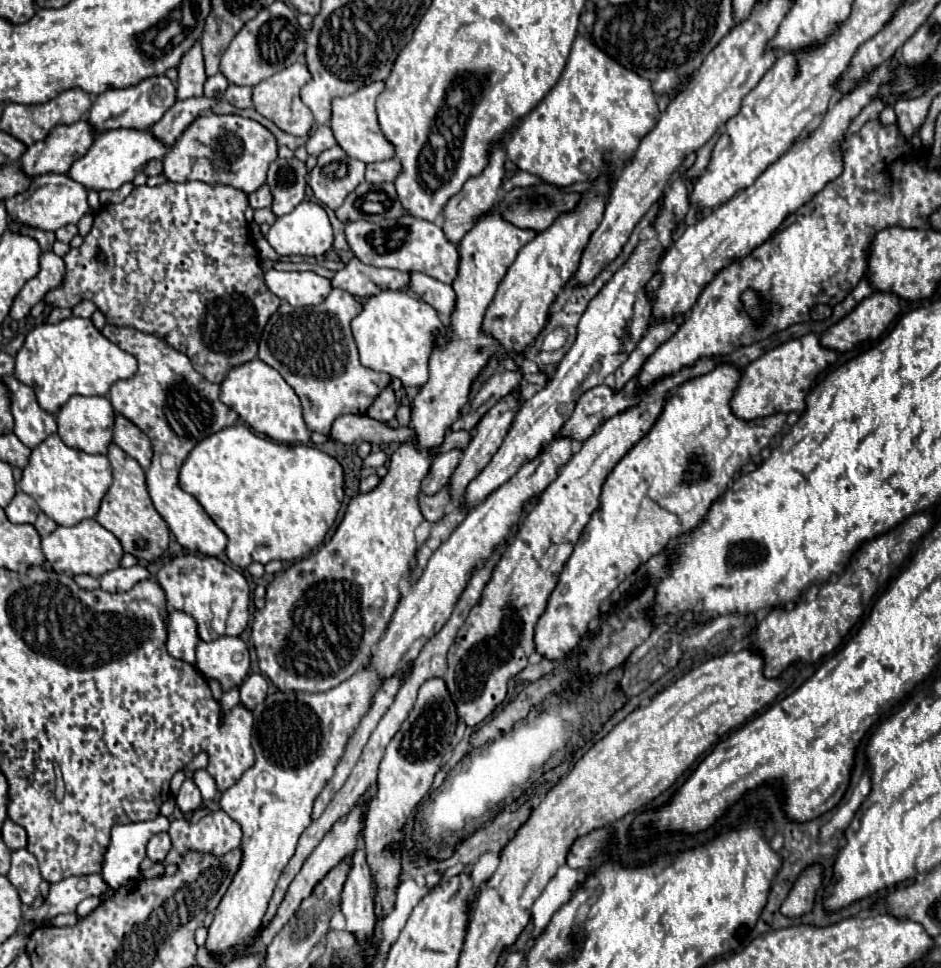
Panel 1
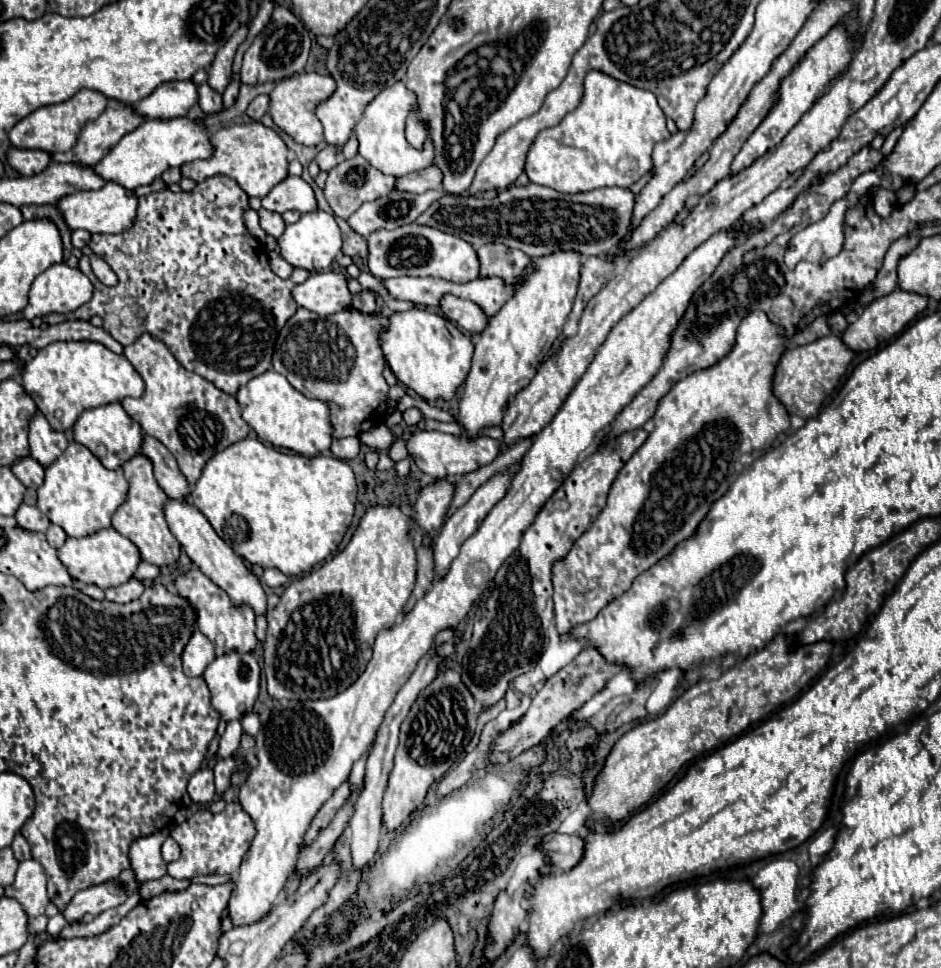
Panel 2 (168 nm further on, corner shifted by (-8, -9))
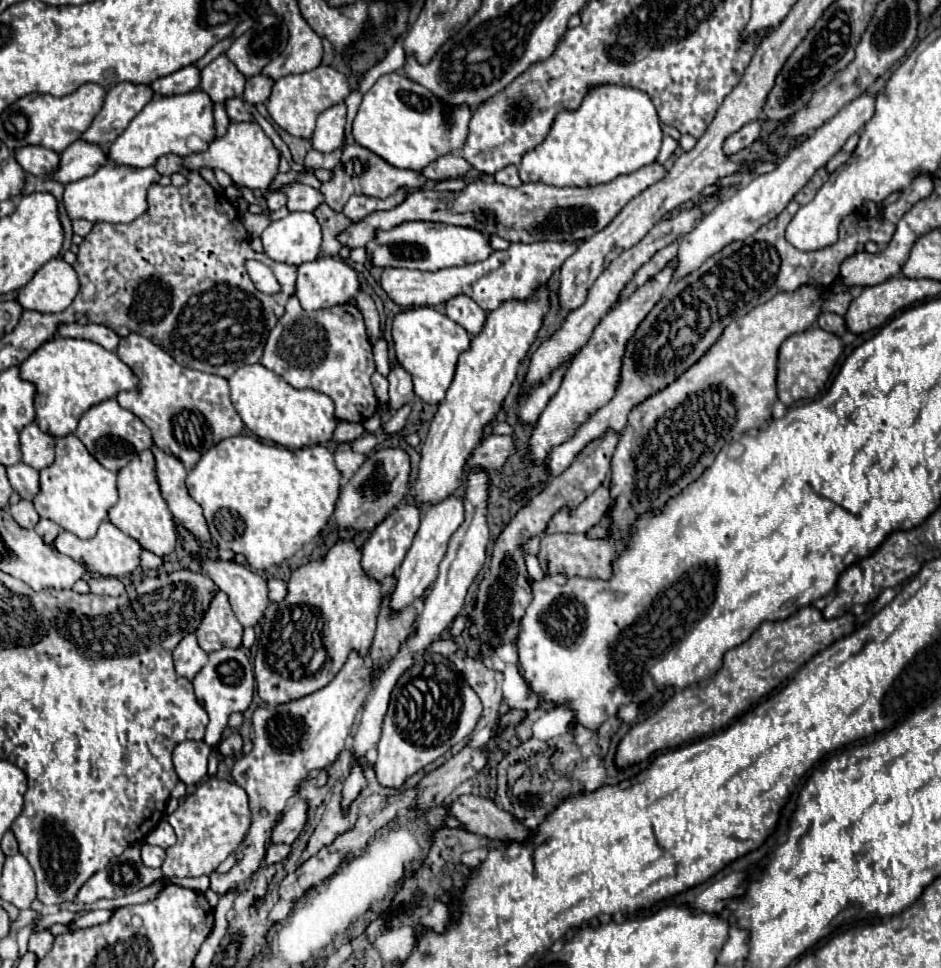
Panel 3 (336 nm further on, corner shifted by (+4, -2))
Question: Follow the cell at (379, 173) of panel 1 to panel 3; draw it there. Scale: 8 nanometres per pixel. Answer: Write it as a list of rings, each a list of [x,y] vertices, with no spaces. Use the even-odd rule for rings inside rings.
[[[461,155],[439,157],[431,165],[427,165],[421,173],[429,181],[445,181],[445,179],[461,179],[461,177],[465,177],[465,179],[481,177],[481,173],[477,173],[477,169],[473,169],[473,165],[469,165],[469,161],[465,161]]]

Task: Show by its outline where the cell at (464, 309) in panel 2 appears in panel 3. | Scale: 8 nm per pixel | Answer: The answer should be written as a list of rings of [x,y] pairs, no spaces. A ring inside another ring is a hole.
[[[457,295],[447,301],[447,317],[465,327],[471,335],[479,335],[485,325],[487,313],[473,299]]]

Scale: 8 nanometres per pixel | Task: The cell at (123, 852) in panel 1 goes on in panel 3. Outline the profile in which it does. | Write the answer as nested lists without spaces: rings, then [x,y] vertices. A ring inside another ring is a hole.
[[[143,843],[141,847],[141,859],[147,867],[161,867],[161,863],[165,861],[165,849],[161,847],[153,847],[149,843]]]

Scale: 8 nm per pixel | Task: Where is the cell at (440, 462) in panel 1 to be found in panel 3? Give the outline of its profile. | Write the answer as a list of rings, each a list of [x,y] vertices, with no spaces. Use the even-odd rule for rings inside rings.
[[[415,505],[411,507],[401,507],[395,509],[375,531],[373,535],[365,541],[363,549],[361,549],[361,569],[365,569],[365,575],[375,579],[375,581],[383,581],[385,577],[393,575],[395,569],[401,565],[401,561],[405,559],[405,553],[409,551],[409,545],[413,543],[413,537],[419,529],[421,523],[421,513]]]

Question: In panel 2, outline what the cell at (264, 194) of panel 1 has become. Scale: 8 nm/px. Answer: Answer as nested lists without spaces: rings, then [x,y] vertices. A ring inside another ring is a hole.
[[[287,176],[263,198],[263,208],[277,214],[287,210],[299,210],[305,214],[317,208],[317,200],[311,186],[301,176]]]

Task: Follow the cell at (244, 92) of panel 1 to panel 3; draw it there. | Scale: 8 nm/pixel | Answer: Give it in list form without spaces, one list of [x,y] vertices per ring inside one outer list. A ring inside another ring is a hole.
[[[259,73],[259,75],[253,75],[247,79],[247,85],[245,85],[245,91],[243,91],[243,101],[251,103],[251,105],[257,105],[257,103],[265,103],[271,95],[271,87],[273,87],[273,79]]]

